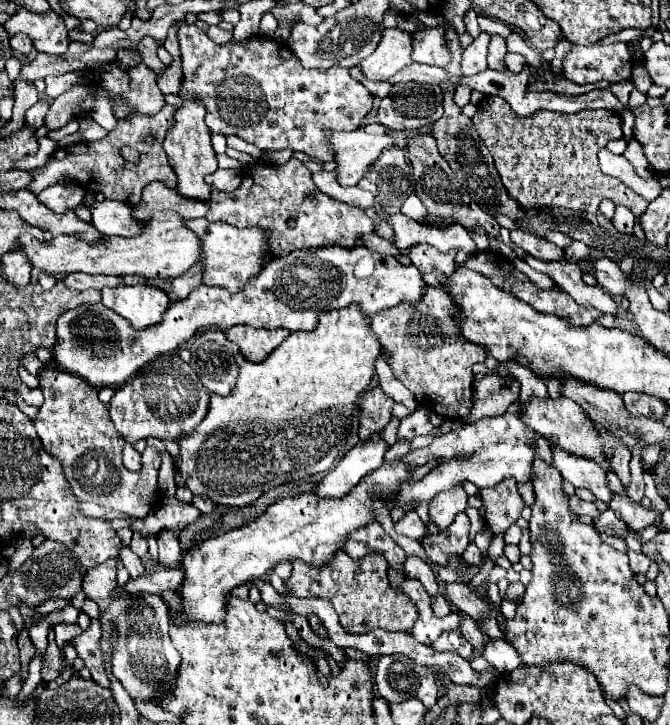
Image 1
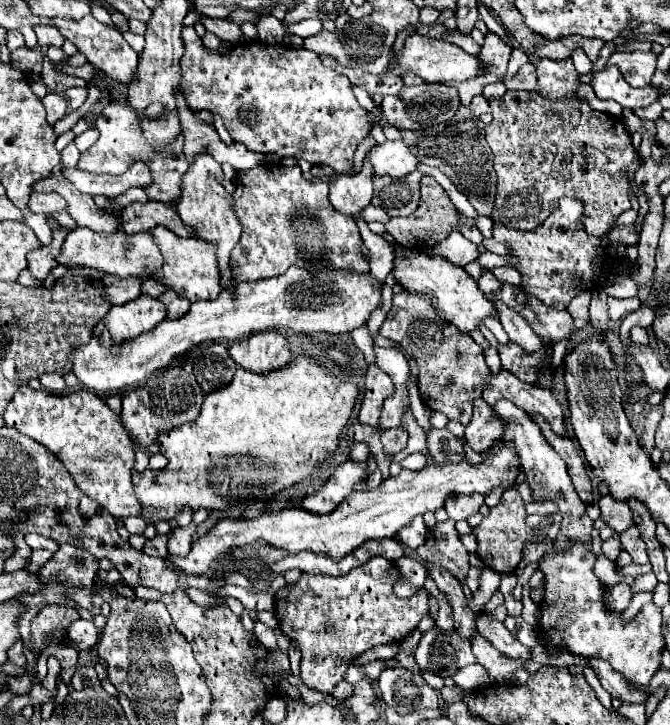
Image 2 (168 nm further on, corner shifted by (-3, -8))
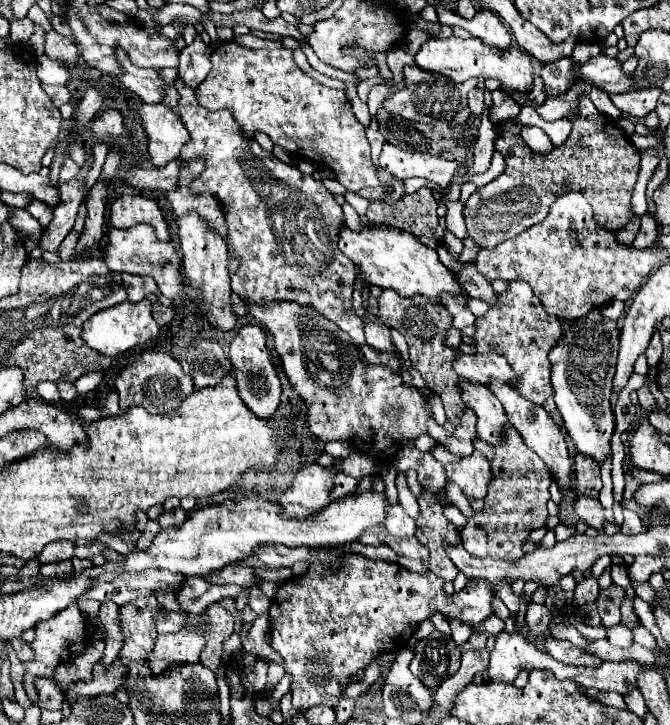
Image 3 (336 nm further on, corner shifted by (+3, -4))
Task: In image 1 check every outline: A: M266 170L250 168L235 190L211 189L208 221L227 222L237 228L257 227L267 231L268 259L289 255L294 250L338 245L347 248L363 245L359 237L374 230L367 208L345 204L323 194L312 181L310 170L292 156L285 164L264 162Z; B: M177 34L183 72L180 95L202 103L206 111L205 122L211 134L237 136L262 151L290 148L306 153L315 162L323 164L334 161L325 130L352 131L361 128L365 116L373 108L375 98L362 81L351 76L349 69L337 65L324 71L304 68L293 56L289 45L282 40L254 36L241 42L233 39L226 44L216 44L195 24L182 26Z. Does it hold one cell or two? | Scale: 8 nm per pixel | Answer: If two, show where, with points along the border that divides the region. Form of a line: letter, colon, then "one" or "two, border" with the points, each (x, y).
A: one
B: one

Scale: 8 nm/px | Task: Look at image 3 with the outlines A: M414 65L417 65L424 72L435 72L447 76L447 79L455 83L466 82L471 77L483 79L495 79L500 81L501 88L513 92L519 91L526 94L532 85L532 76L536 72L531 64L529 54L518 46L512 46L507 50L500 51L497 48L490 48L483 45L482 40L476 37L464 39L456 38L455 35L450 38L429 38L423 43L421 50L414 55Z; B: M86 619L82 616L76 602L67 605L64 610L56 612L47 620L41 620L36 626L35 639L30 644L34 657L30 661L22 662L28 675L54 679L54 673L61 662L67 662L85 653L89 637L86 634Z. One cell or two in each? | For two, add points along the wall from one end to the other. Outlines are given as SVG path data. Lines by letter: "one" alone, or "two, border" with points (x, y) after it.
A: one
B: one

